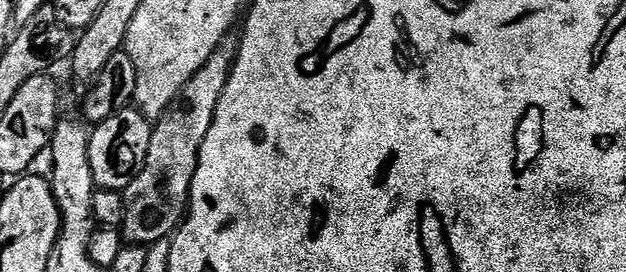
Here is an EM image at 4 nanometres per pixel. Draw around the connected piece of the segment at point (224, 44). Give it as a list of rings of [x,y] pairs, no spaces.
[[[227,35],[221,41],[220,48],[210,53],[210,61],[194,73],[192,80],[180,91],[180,96],[155,120],[150,153],[146,153],[146,161],[138,177],[134,177],[134,181],[130,181],[128,188],[122,192],[124,216],[119,230],[125,244],[151,245],[169,238],[179,228],[186,214],[202,141],[206,141],[206,133],[210,133],[218,101],[222,101],[222,89],[226,89],[226,81],[236,63],[239,49],[240,35]]]

